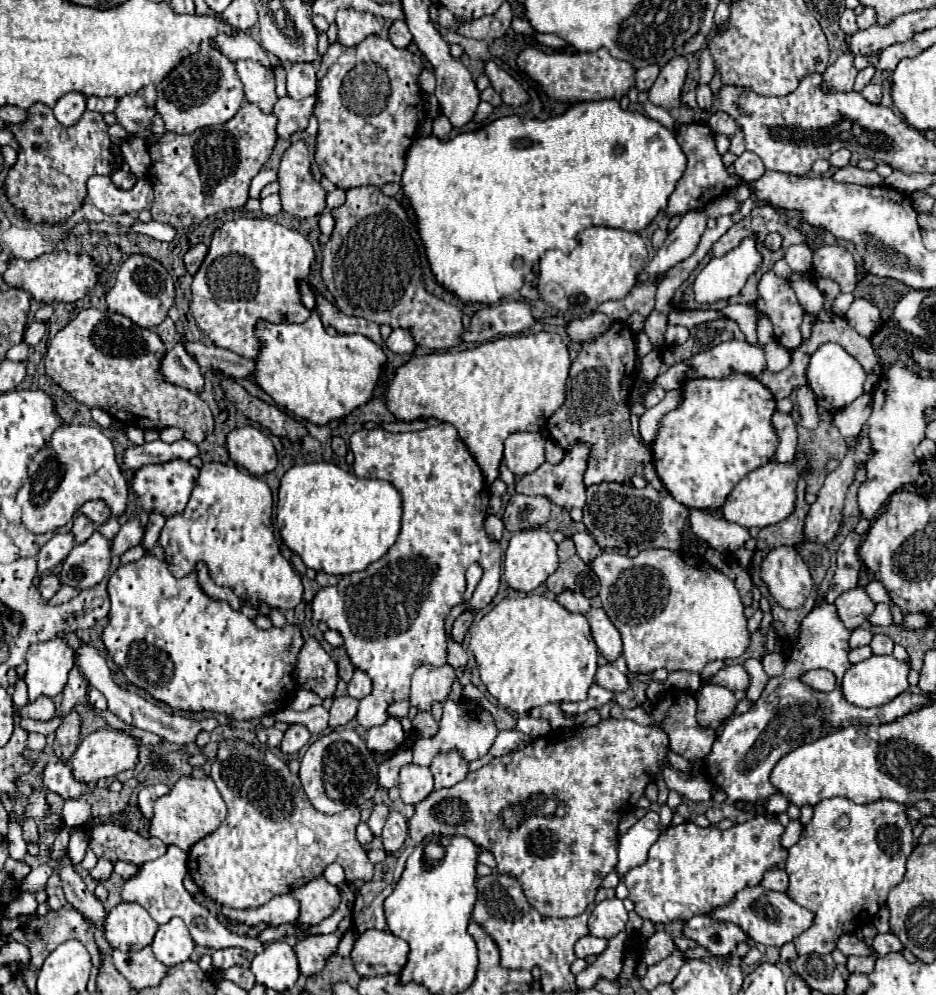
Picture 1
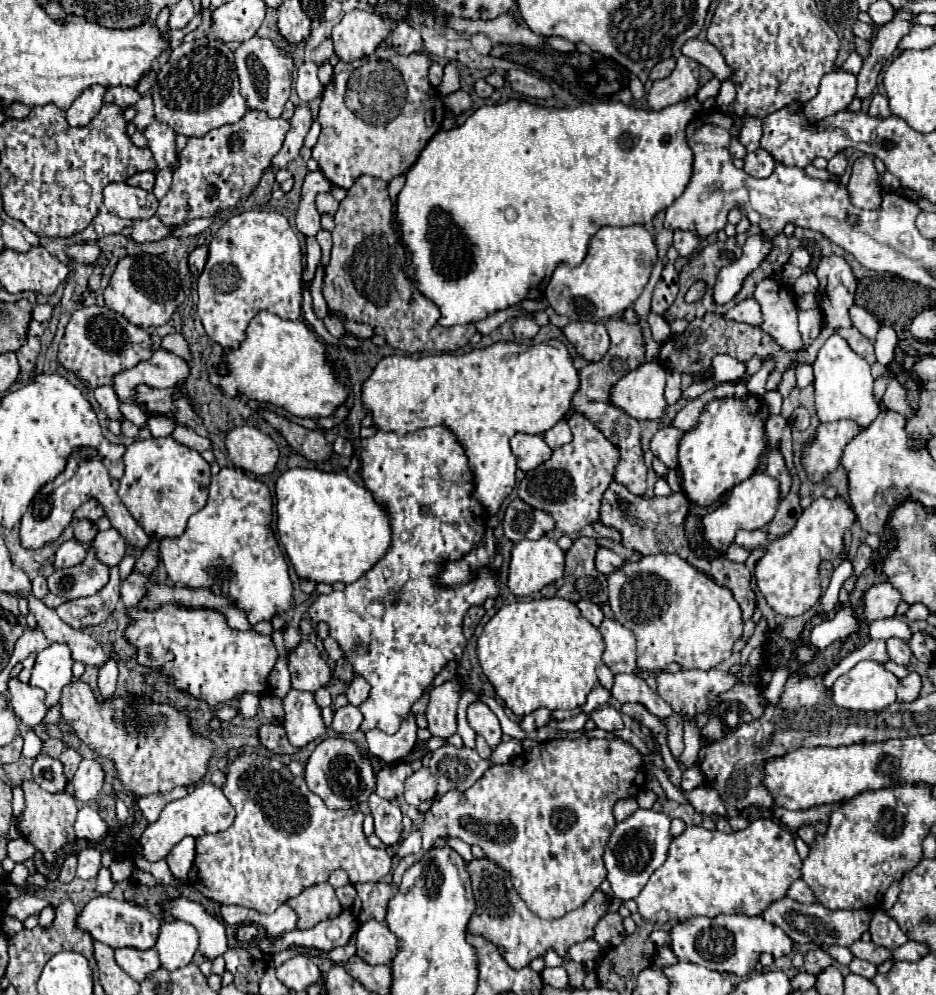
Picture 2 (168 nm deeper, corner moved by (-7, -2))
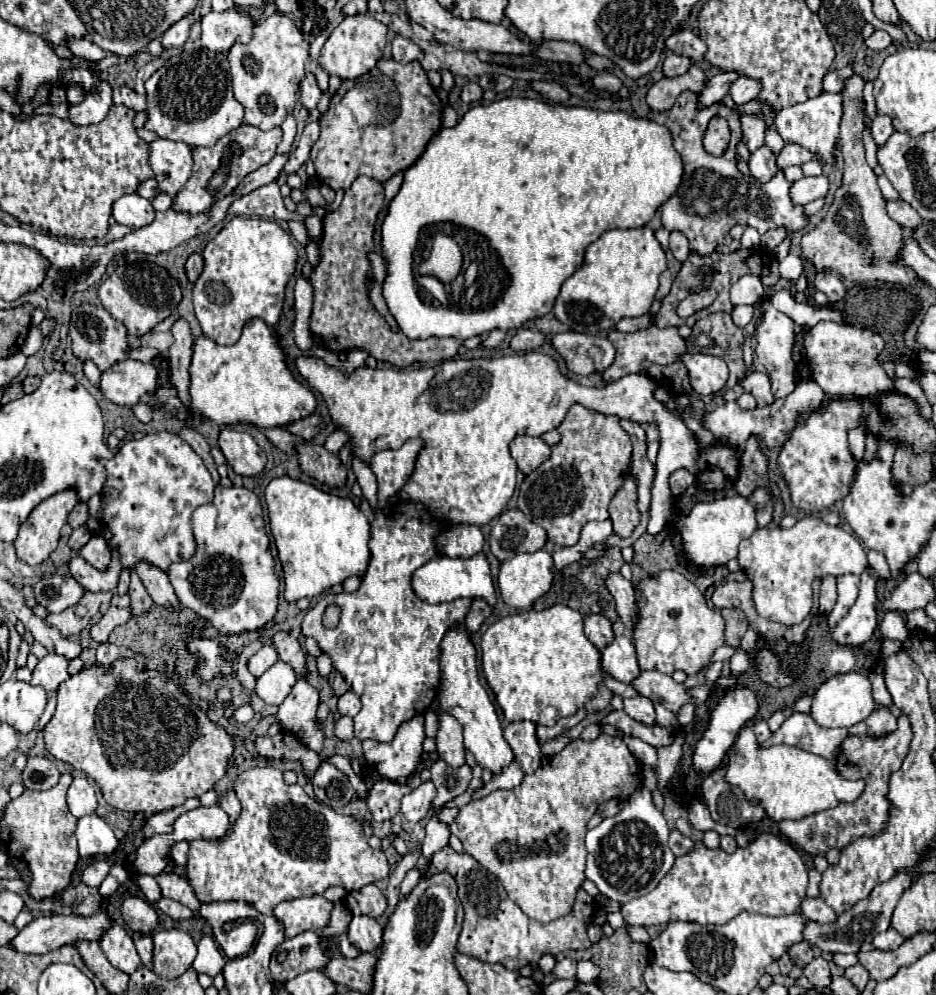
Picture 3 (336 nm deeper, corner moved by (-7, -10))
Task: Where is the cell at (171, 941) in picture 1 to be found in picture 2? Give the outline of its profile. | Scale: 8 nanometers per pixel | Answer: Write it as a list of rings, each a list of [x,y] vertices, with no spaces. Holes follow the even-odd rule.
[[[167,920],[161,926],[155,948],[159,952],[161,966],[171,972],[191,964],[193,954],[197,952],[197,944],[199,934],[191,924],[181,920]]]

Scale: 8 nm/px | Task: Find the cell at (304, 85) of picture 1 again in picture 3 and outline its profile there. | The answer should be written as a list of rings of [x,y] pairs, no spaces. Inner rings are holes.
[[[309,72],[309,74],[303,78],[303,82],[301,82],[301,104],[303,104],[305,108],[313,110],[313,108],[317,106],[319,98],[321,98],[321,90],[319,90],[319,86],[317,86],[315,74]]]

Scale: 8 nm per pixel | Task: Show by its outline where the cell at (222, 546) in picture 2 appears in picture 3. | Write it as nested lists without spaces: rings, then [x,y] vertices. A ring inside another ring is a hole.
[[[217,486],[215,500],[211,504],[199,506],[193,512],[191,528],[197,540],[195,556],[187,562],[171,564],[167,572],[181,604],[205,618],[221,634],[255,632],[271,622],[279,604],[279,578],[275,574],[275,560],[269,550],[269,538],[265,532],[263,508],[259,498],[247,488]]]

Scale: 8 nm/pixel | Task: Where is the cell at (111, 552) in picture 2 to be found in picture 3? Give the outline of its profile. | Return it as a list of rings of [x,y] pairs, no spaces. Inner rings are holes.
[[[95,534],[81,550],[79,550],[79,556],[85,558],[91,566],[95,568],[107,568],[107,564],[111,562],[111,552],[103,540],[103,536]]]

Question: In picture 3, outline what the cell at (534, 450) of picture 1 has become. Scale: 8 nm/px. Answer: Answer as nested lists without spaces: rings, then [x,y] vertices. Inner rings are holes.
[[[517,436],[511,442],[511,456],[517,460],[517,466],[523,474],[529,474],[535,468],[539,468],[539,464],[543,464],[543,460],[547,460],[549,454],[551,446],[545,444],[541,438]]]

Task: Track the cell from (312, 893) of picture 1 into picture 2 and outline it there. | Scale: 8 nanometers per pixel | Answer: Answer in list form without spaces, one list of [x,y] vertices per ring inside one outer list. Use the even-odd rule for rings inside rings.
[[[327,882],[305,888],[299,896],[287,900],[287,904],[299,914],[299,930],[313,928],[315,924],[341,914],[341,904],[335,896],[335,890]]]

